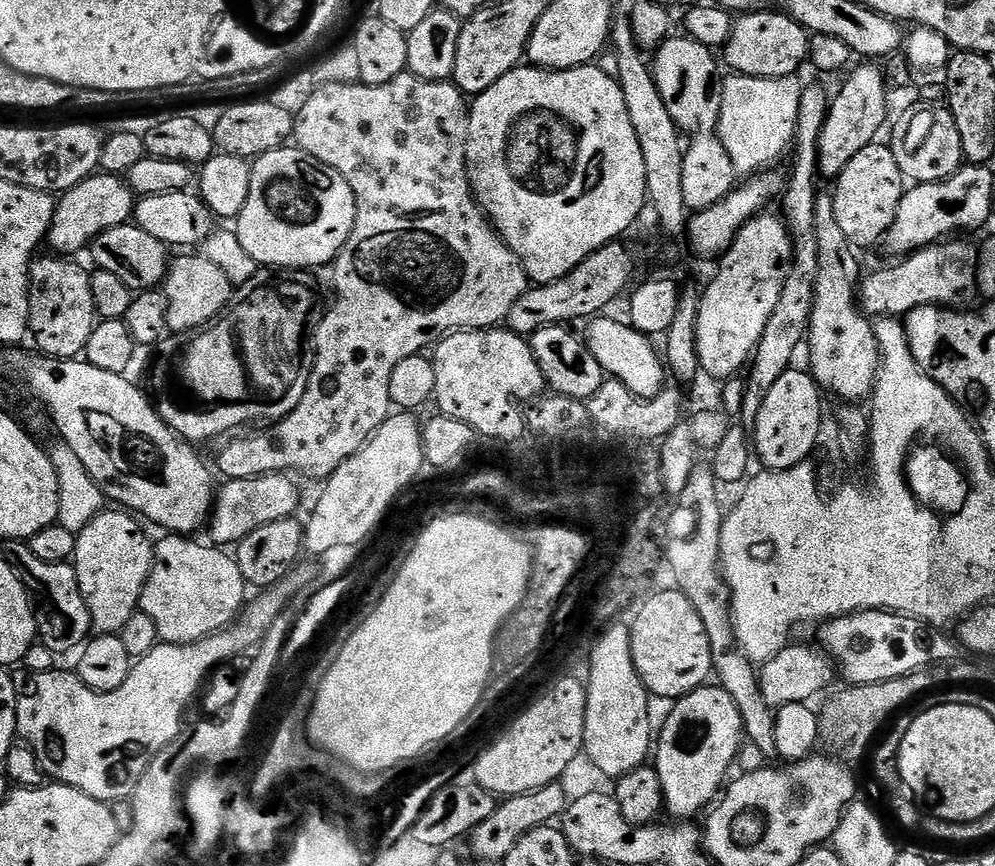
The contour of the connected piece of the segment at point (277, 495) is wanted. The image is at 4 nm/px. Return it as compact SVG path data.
M273 474L221 483L210 513L211 543L216 546L235 546L242 538L246 538L246 534L258 530L258 526L266 526L266 522L295 517L296 507L300 504L300 492L292 480L295 479L288 474Z

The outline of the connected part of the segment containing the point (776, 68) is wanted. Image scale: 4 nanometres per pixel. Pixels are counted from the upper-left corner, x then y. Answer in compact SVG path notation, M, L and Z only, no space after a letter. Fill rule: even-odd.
M745 12L735 17L730 38L724 44L722 55L737 76L754 78L784 78L795 76L808 60L810 33L787 12Z

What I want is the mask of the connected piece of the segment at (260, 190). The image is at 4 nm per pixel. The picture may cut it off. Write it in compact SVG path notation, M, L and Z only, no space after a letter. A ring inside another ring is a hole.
M295 146L270 150L255 157L251 166L250 195L234 221L234 231L238 242L242 242L242 250L246 250L258 266L265 268L313 270L323 264L331 265L354 230L356 199L346 178Z

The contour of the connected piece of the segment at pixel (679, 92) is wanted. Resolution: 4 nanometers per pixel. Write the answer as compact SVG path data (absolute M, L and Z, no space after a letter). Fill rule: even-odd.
M673 35L655 49L656 61L651 61L652 76L674 118L676 127L685 137L692 136L684 148L684 165L682 166L682 198L690 210L699 210L714 206L722 198L730 195L738 183L734 162L722 146L716 134L716 123L720 117L721 81L716 81L716 60L713 49L702 46L697 40L687 35Z

